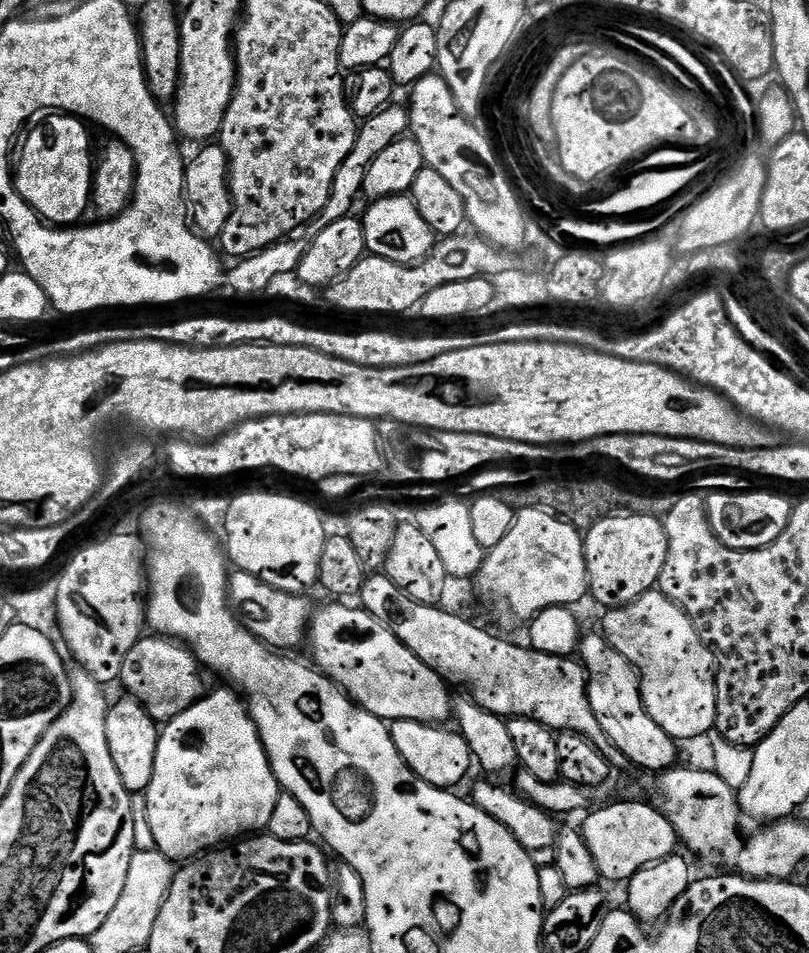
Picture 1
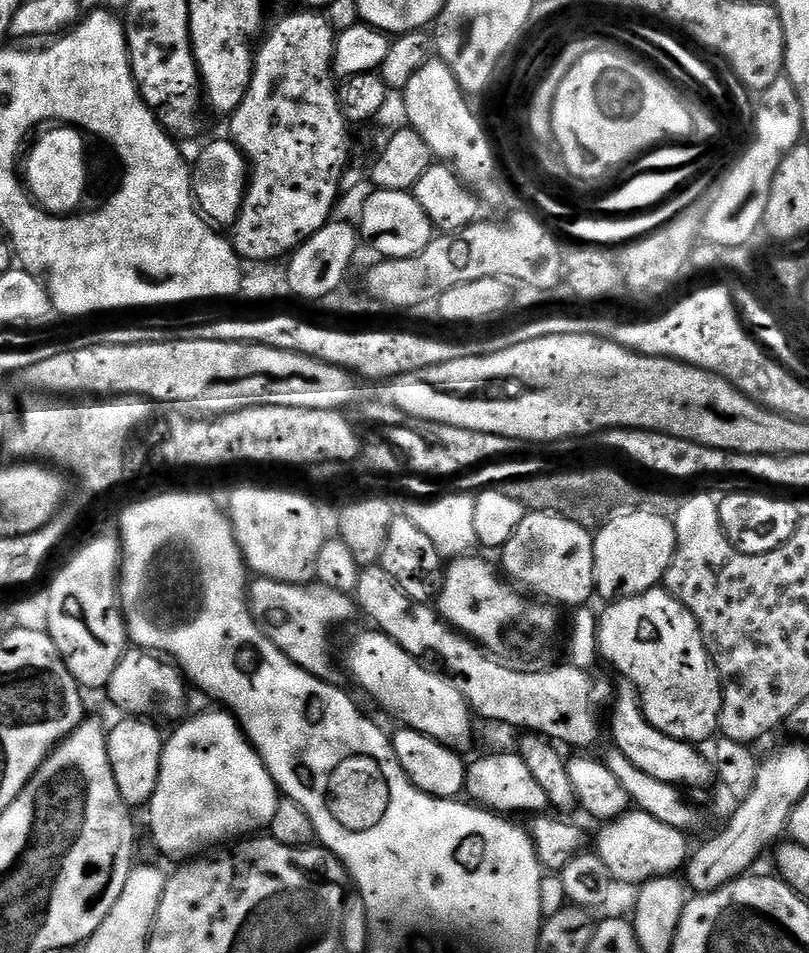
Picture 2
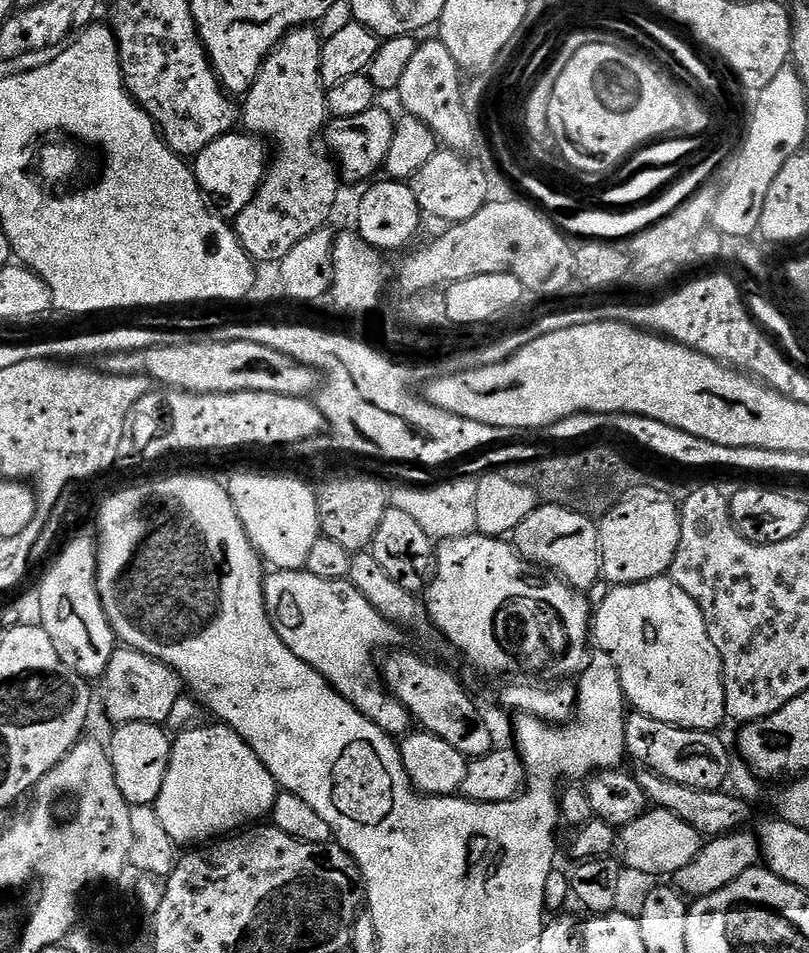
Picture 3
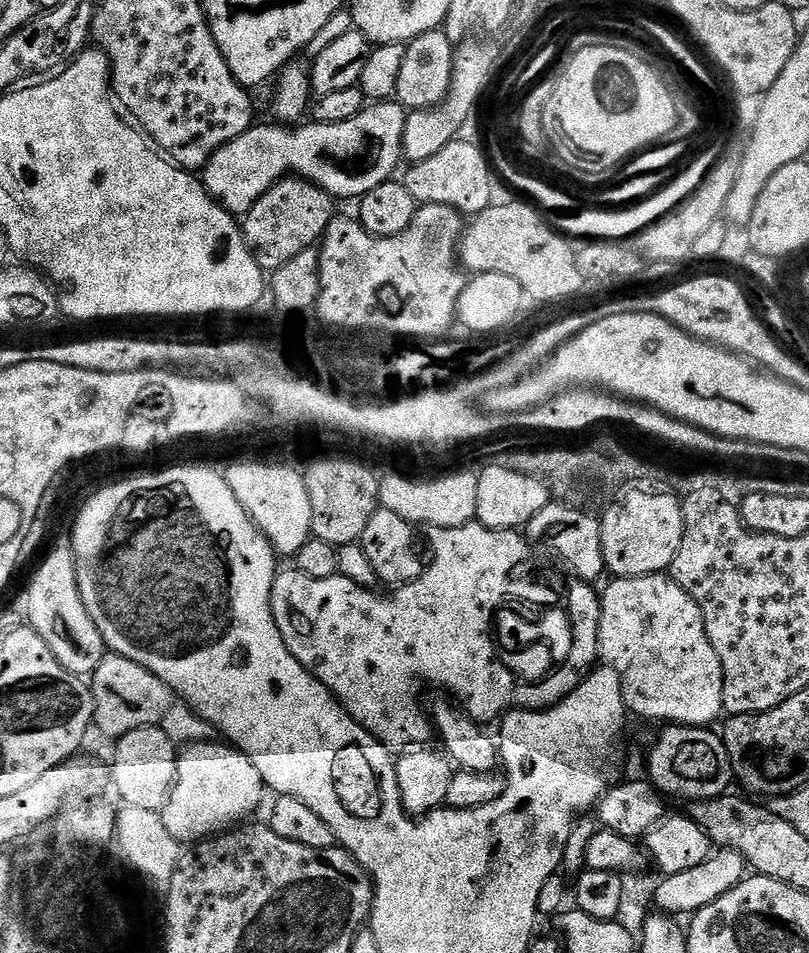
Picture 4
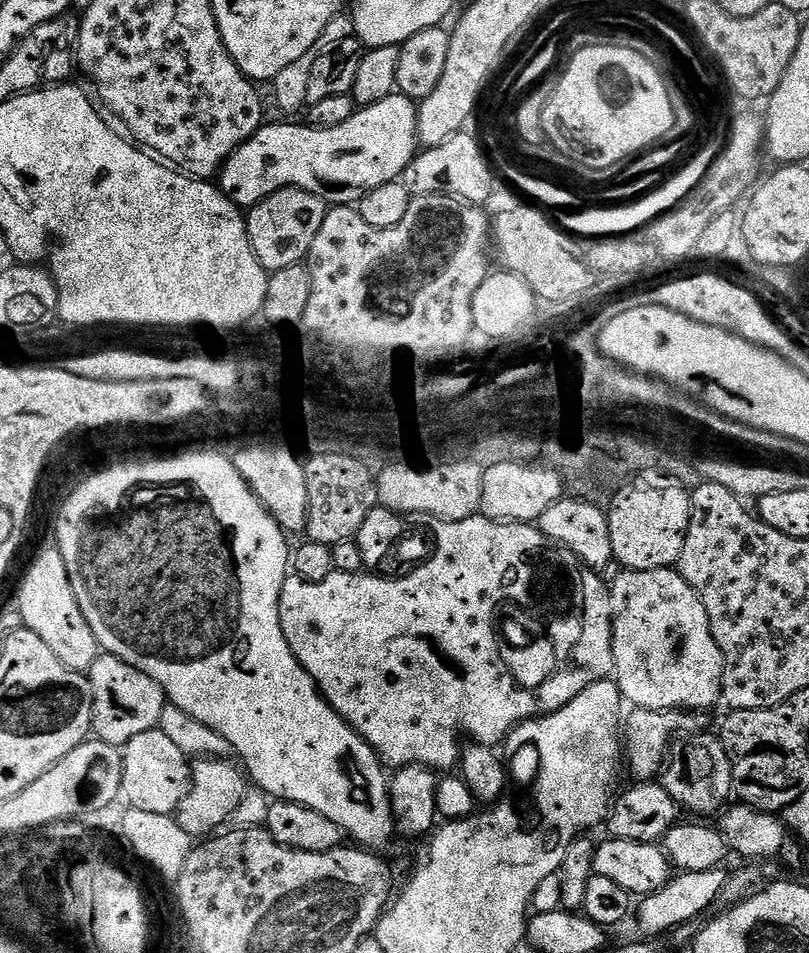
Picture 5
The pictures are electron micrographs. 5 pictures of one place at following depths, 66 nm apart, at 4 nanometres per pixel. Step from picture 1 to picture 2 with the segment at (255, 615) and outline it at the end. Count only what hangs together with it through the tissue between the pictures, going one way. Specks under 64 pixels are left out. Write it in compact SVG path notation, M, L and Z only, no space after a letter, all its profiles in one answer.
M256 578L248 589L248 607L270 642L283 650L298 667L306 669L319 680L332 682L337 679L336 668L332 665L332 644L328 639L332 636L332 628L357 615L357 605L349 593L330 590L315 582L287 584Z

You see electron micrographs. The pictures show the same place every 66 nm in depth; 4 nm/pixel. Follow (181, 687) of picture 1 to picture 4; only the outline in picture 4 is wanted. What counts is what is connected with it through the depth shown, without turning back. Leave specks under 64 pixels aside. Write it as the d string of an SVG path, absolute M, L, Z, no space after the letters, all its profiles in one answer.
M108 652L100 657L98 666L90 674L92 689L92 711L95 731L104 736L119 738L130 734L130 730L142 730L159 725L160 719L174 703L174 693L146 666L130 662L130 658Z

